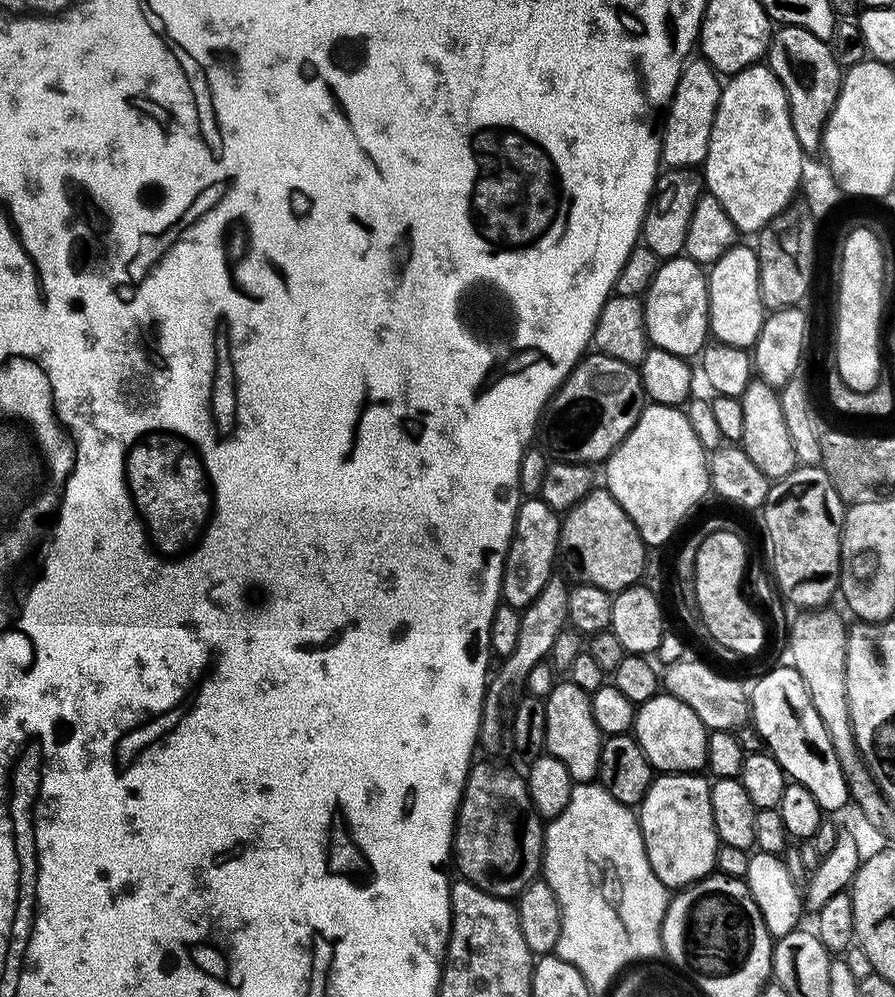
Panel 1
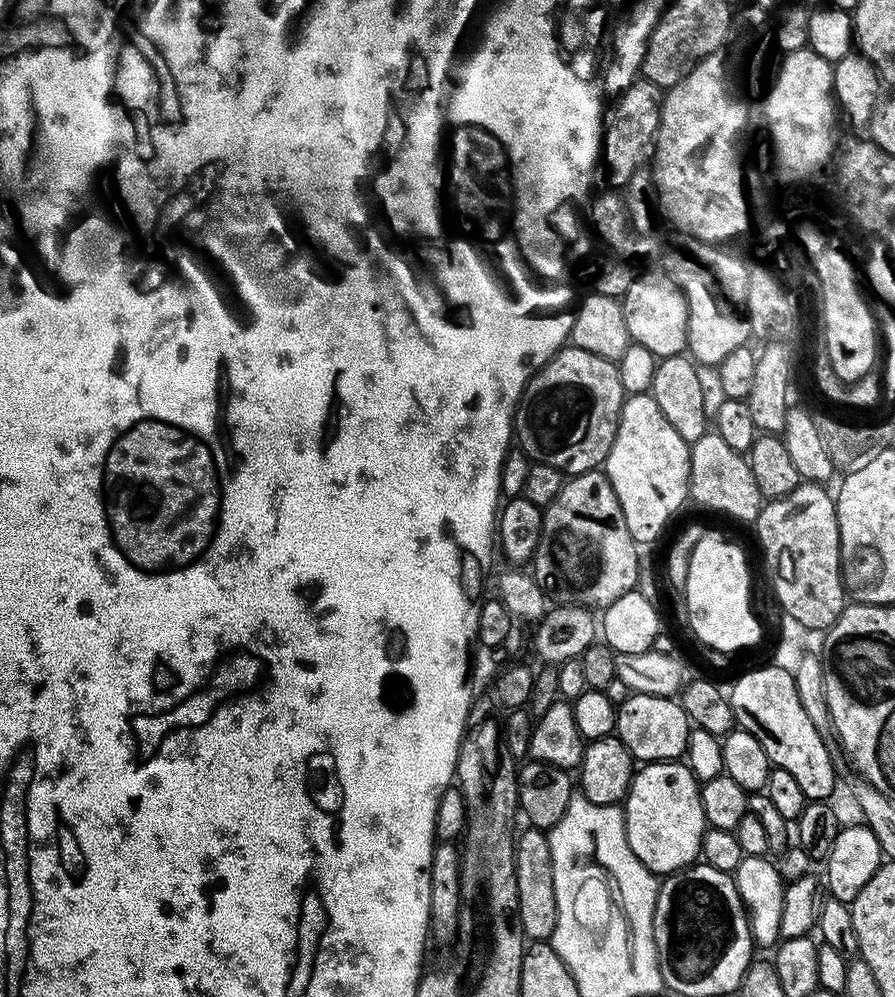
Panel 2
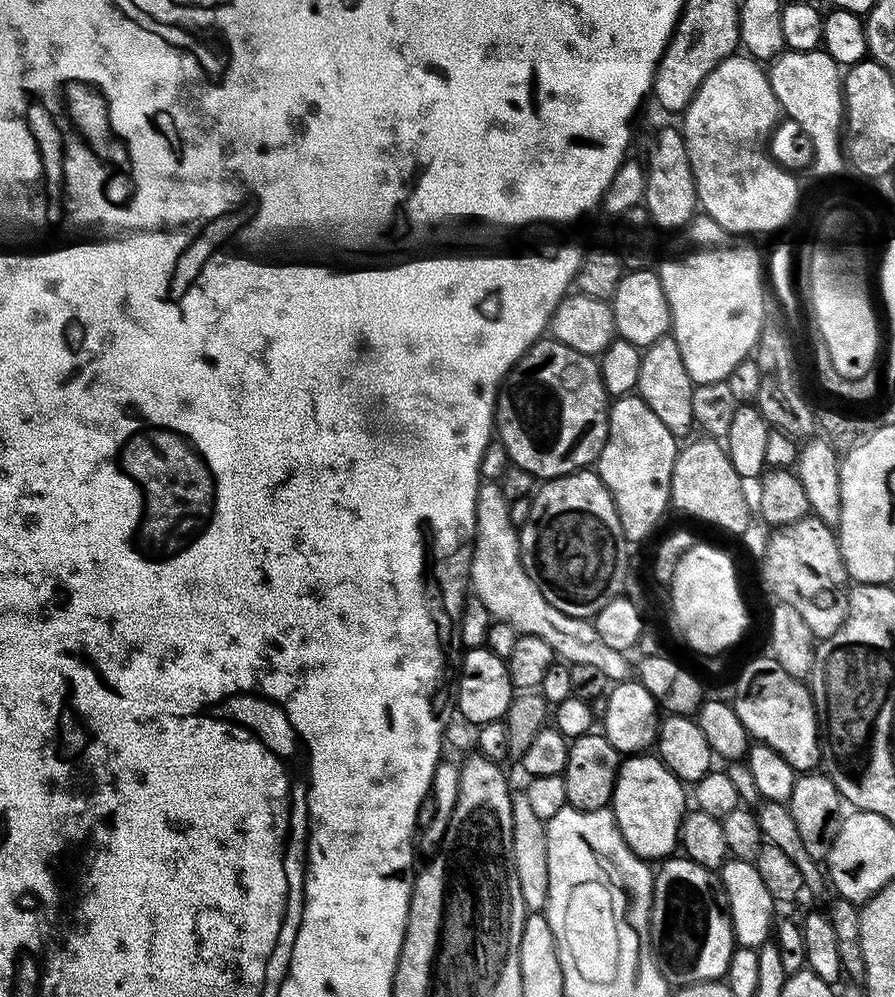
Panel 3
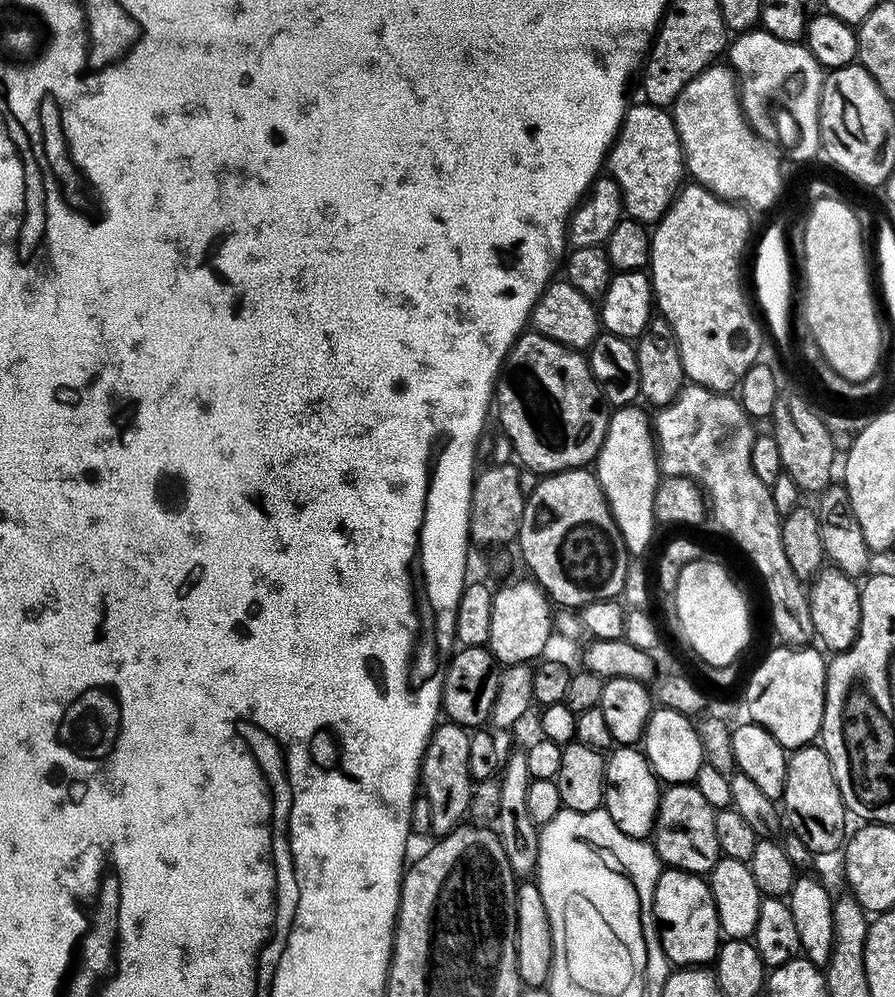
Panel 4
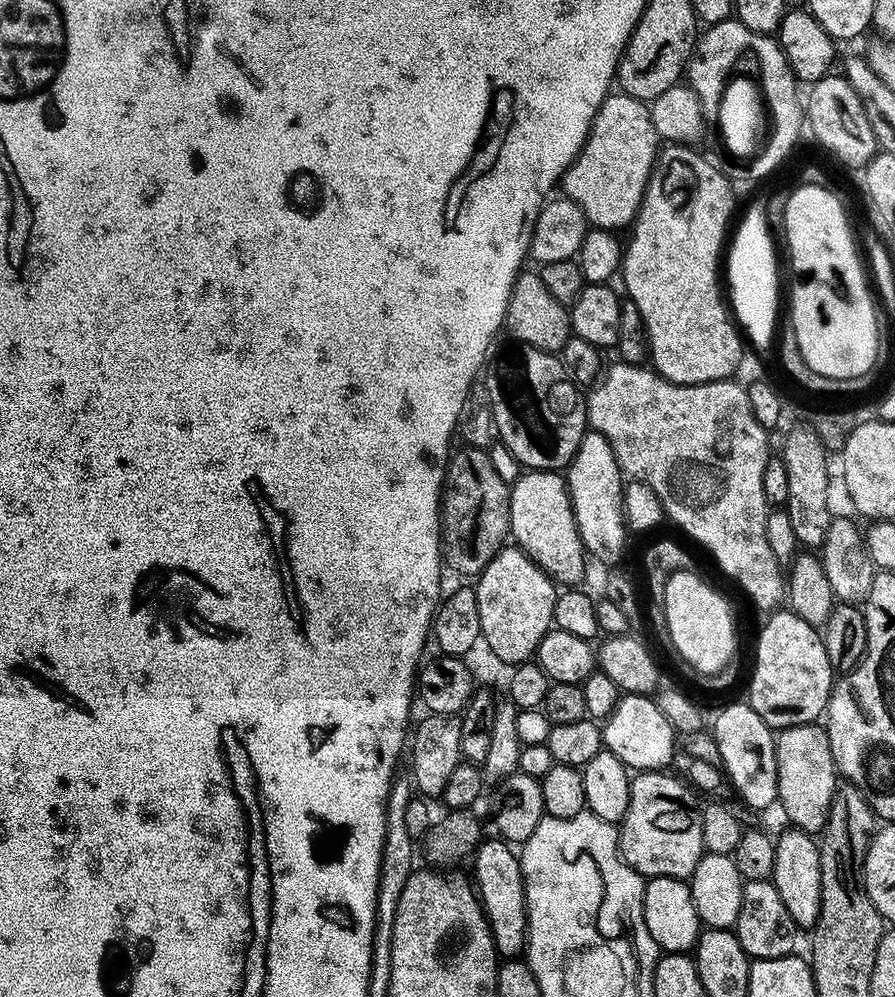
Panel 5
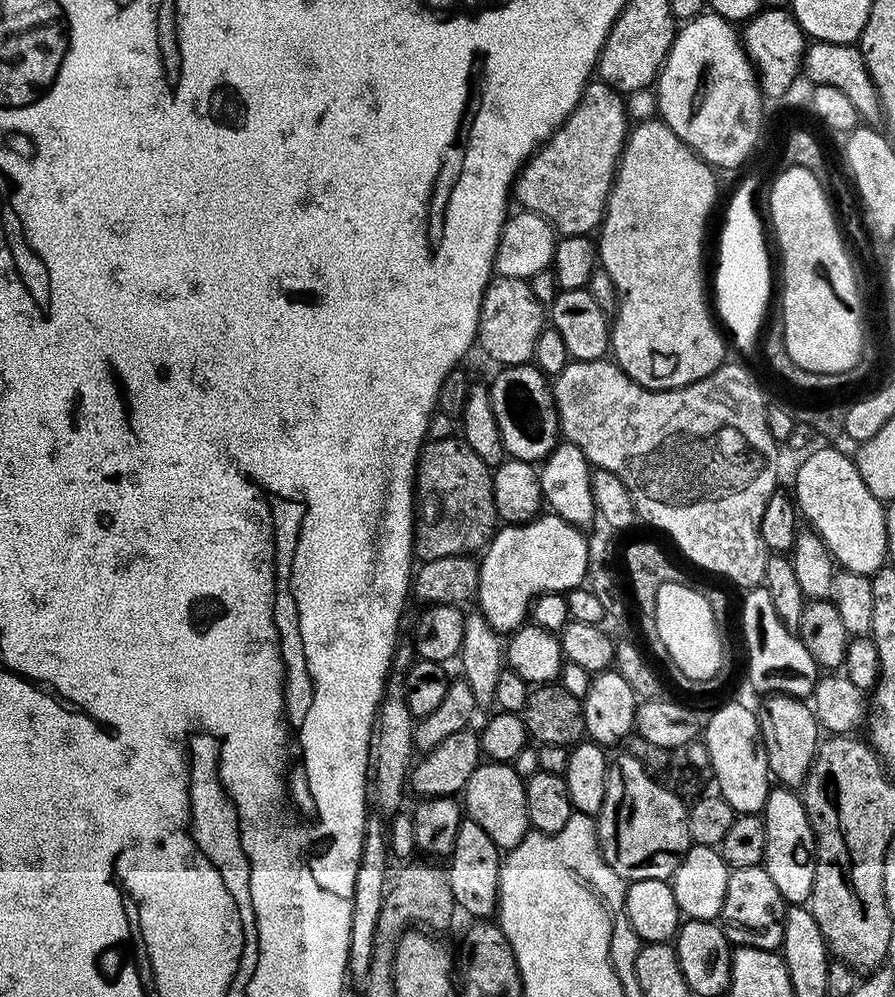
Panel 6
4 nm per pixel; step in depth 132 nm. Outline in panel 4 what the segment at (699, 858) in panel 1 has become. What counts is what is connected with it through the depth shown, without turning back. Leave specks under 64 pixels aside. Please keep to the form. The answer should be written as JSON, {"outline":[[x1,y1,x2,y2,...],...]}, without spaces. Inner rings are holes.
{"outline":[[616,746,604,761,604,803,602,807,614,818,618,830,627,836,644,838,653,831,660,807,661,785,643,751,636,746]]}

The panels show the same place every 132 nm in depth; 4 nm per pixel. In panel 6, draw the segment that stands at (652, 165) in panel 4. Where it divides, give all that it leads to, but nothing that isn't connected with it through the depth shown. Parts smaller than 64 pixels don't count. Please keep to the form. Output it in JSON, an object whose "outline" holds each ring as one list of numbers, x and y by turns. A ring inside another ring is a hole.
{"outline":[[590,82,584,87,576,109,567,116,563,126,541,144,521,168,514,185,515,203,517,200,527,211,546,218,561,237,595,233,604,219,608,195,616,180,616,170,620,166,620,155,624,153,629,131,630,117,625,97,606,83]]}

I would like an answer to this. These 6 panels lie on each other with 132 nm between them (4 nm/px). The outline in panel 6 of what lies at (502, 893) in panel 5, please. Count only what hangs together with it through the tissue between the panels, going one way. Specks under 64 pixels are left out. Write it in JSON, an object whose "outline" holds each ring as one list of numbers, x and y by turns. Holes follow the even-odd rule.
{"outline":[[461,819,458,838,454,838,451,856,446,860,446,871,450,878,450,890,456,899,457,909,466,911,472,918,492,918,497,915,500,902,501,849,490,842,490,834,478,826,478,822]]}

